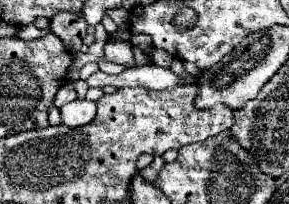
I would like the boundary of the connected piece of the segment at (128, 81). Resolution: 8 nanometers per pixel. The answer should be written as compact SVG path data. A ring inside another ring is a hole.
M146 65L146 67L130 67L122 75L106 75L102 71L90 75L86 79L88 87L146 87L146 89L174 89L178 85L184 85L186 79L176 75L174 71L158 65Z

